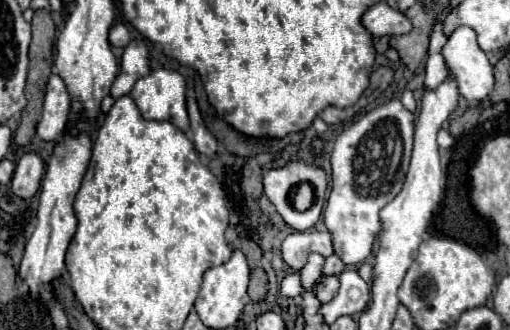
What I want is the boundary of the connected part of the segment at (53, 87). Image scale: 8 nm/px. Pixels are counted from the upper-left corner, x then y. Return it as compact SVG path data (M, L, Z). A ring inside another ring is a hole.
M53 74L47 82L47 92L43 100L43 114L37 122L37 136L43 142L55 142L67 124L67 112L69 112L69 96L65 90L63 80Z

